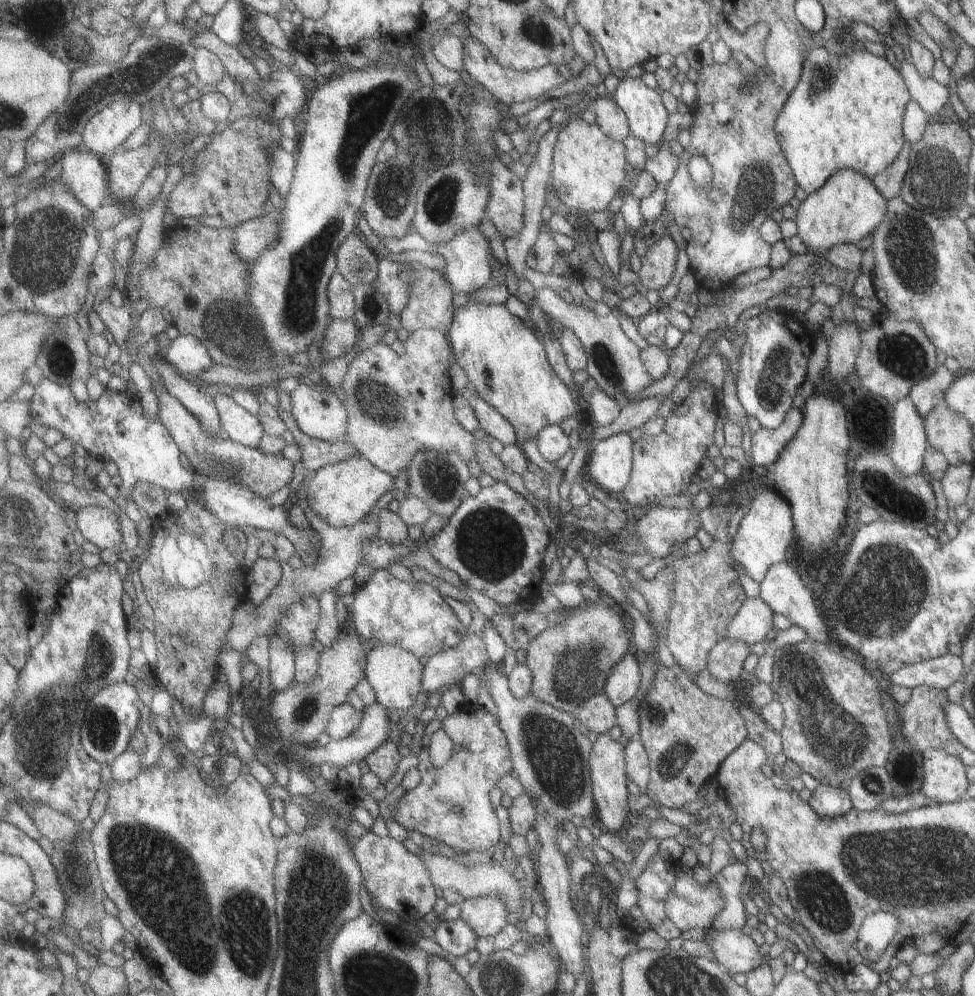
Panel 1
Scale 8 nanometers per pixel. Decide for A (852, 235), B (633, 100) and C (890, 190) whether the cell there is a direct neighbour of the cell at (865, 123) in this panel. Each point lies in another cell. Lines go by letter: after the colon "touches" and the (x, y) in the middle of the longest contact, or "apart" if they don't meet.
A: touches (834, 171)
B: apart
C: touches (889, 163)

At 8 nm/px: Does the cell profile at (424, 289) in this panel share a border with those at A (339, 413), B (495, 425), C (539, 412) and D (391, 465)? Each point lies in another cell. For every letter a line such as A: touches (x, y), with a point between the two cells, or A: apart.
A: apart
B: apart
C: touches (452, 322)
D: touches (430, 329)

